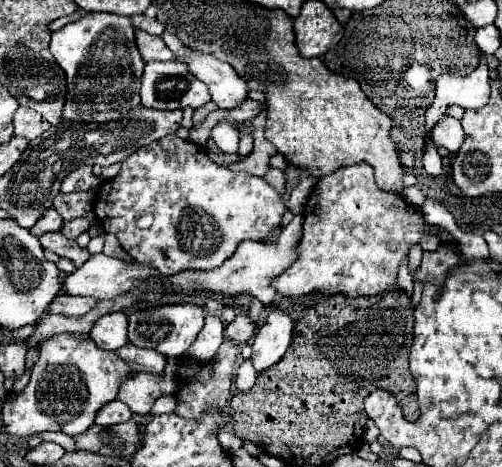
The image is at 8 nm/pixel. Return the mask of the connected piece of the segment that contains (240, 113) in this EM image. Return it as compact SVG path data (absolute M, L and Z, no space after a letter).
M246 99L238 109L230 109L230 111L216 109L216 111L212 111L204 121L208 121L208 127L212 127L216 121L234 121L234 123L242 123L242 121L248 121L248 119L254 119L256 115L260 115L262 109L264 109L262 103L252 101L252 99Z

